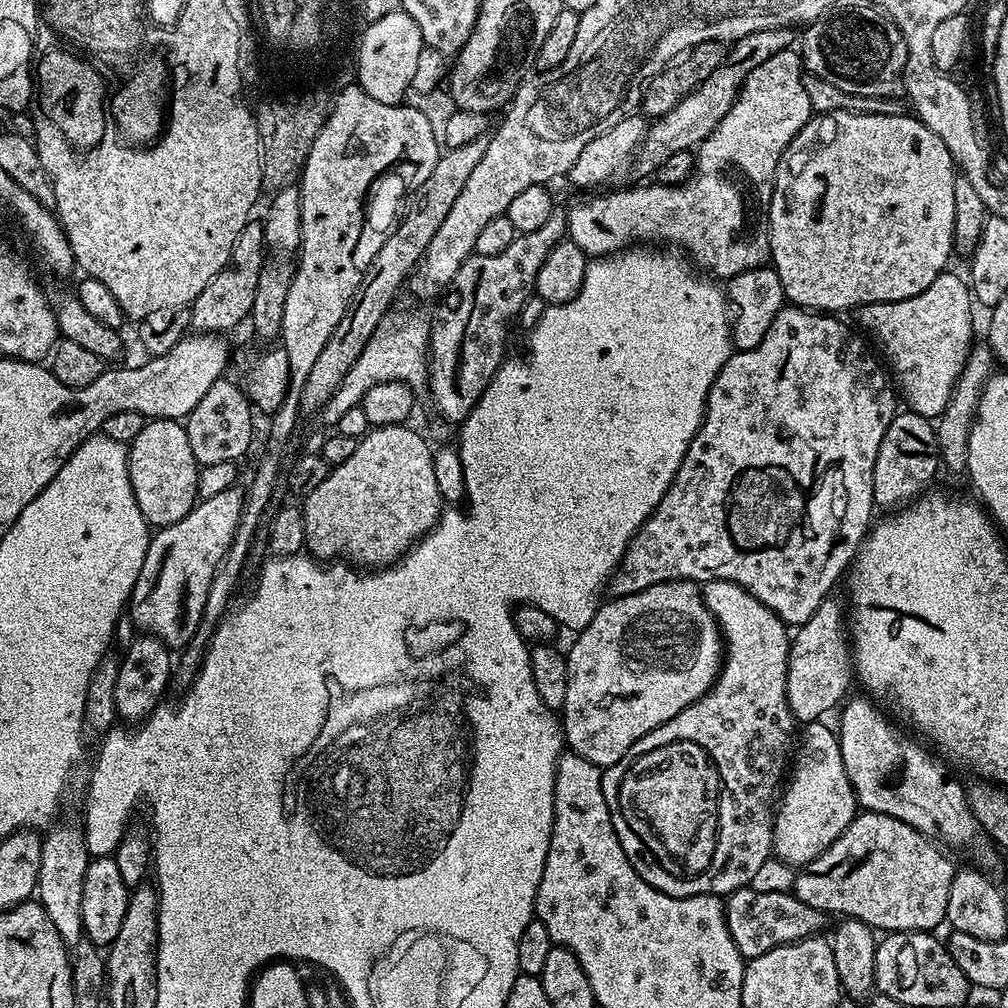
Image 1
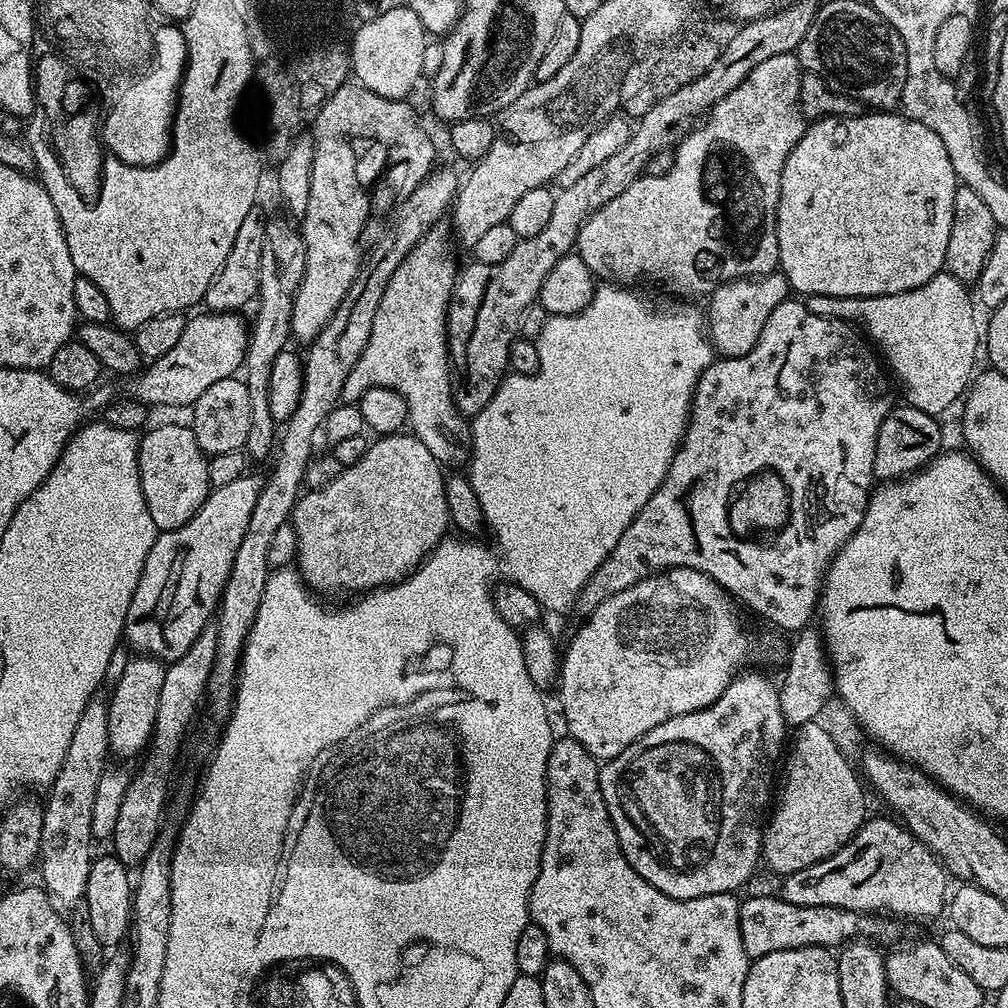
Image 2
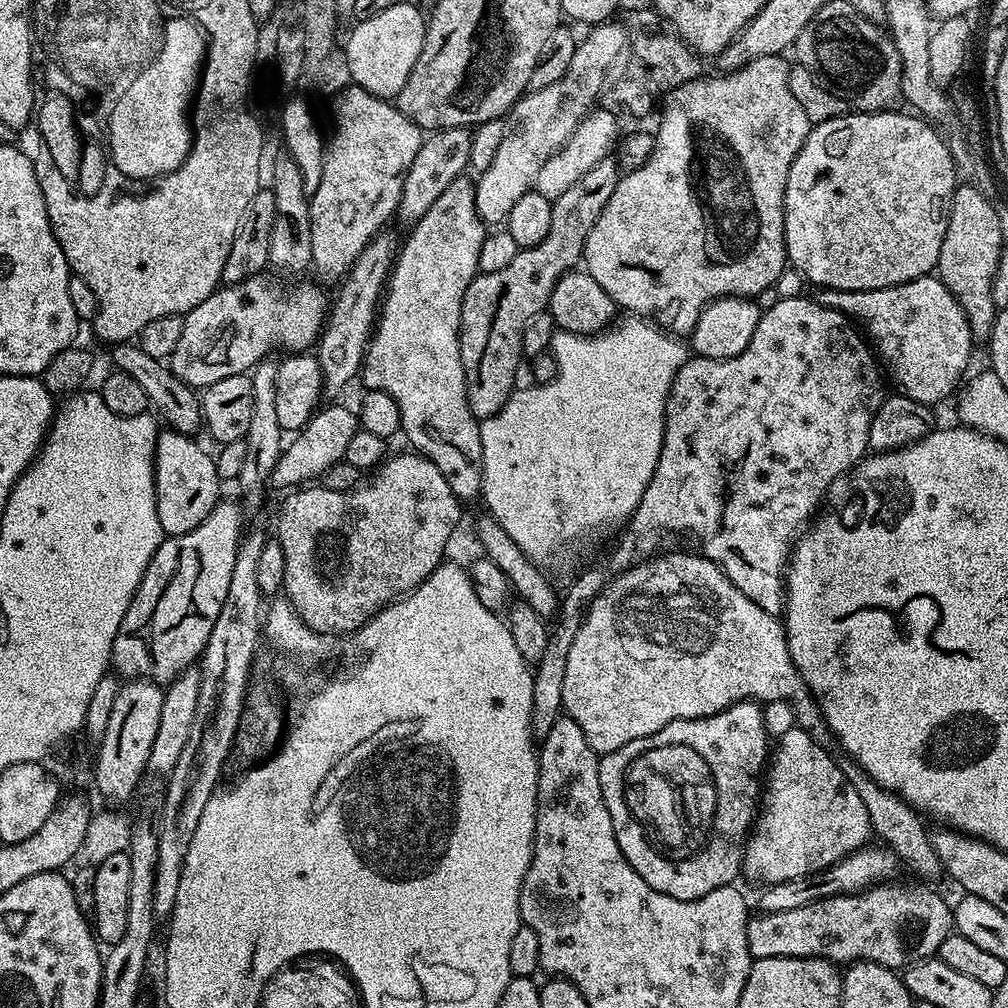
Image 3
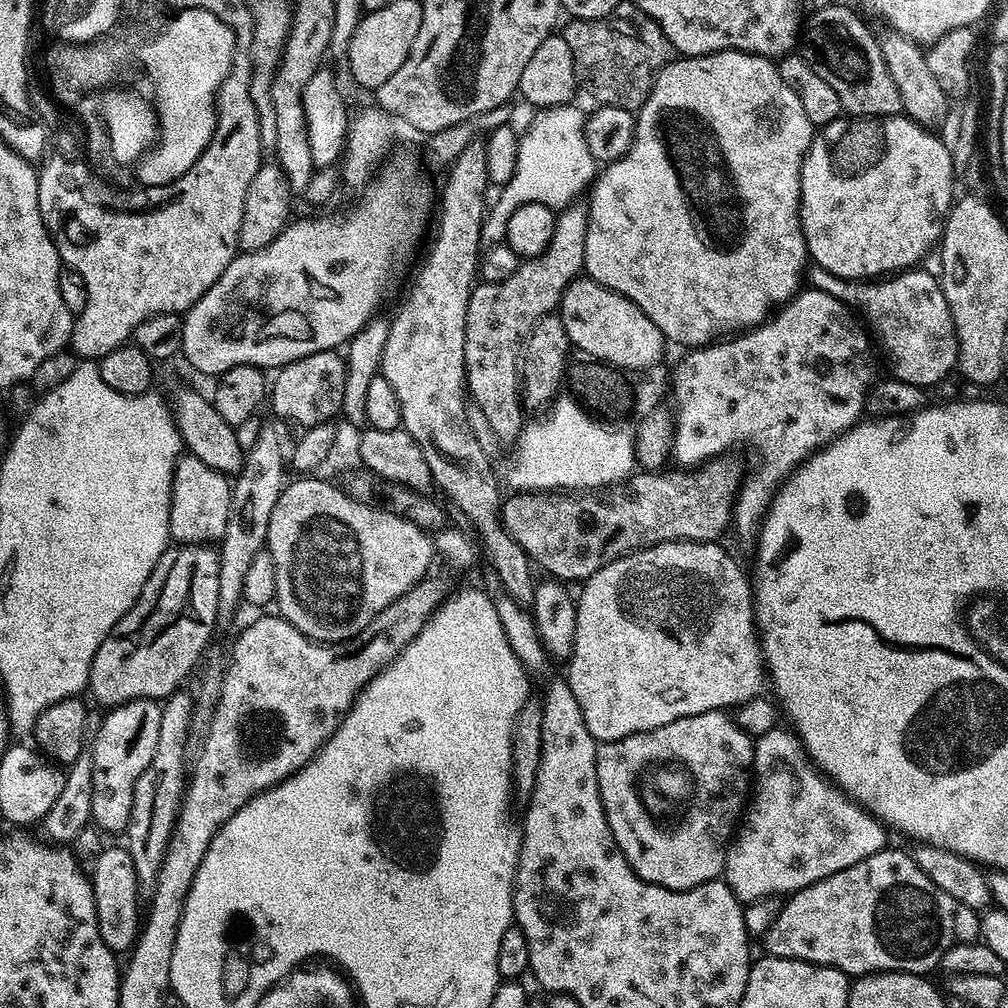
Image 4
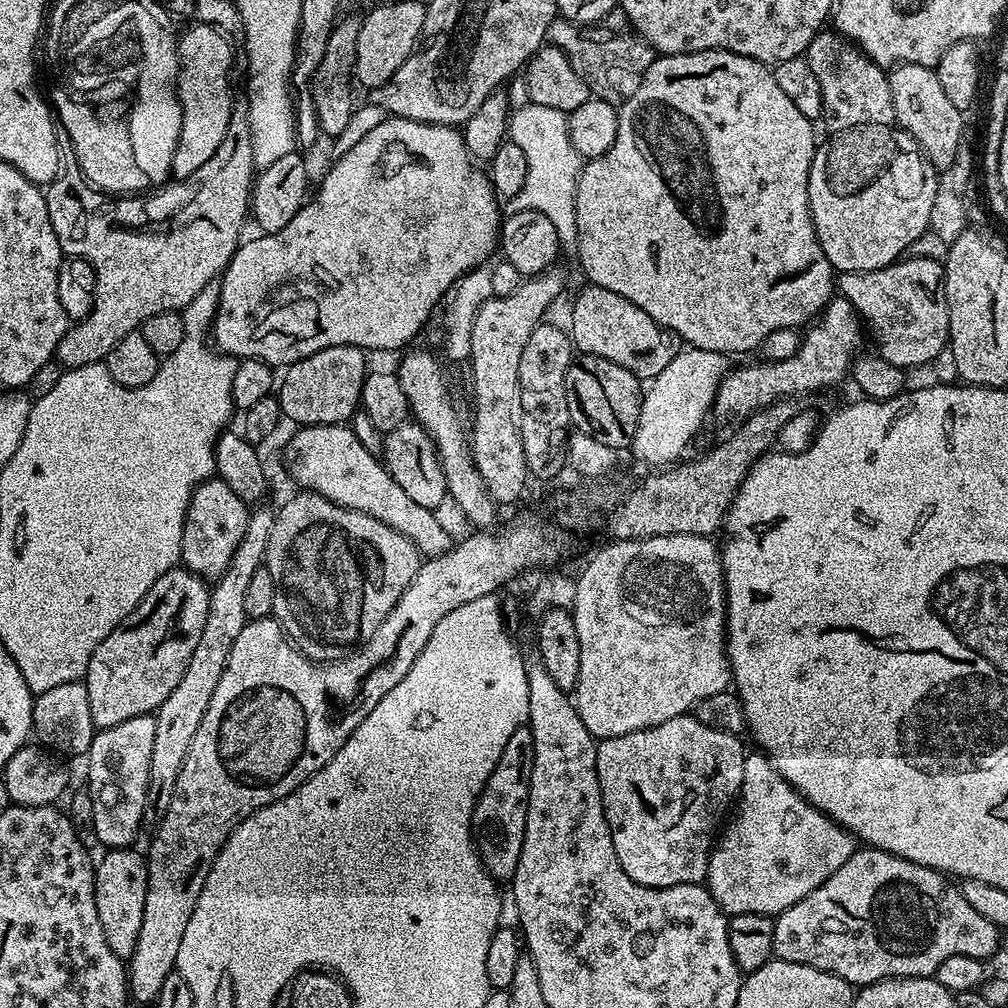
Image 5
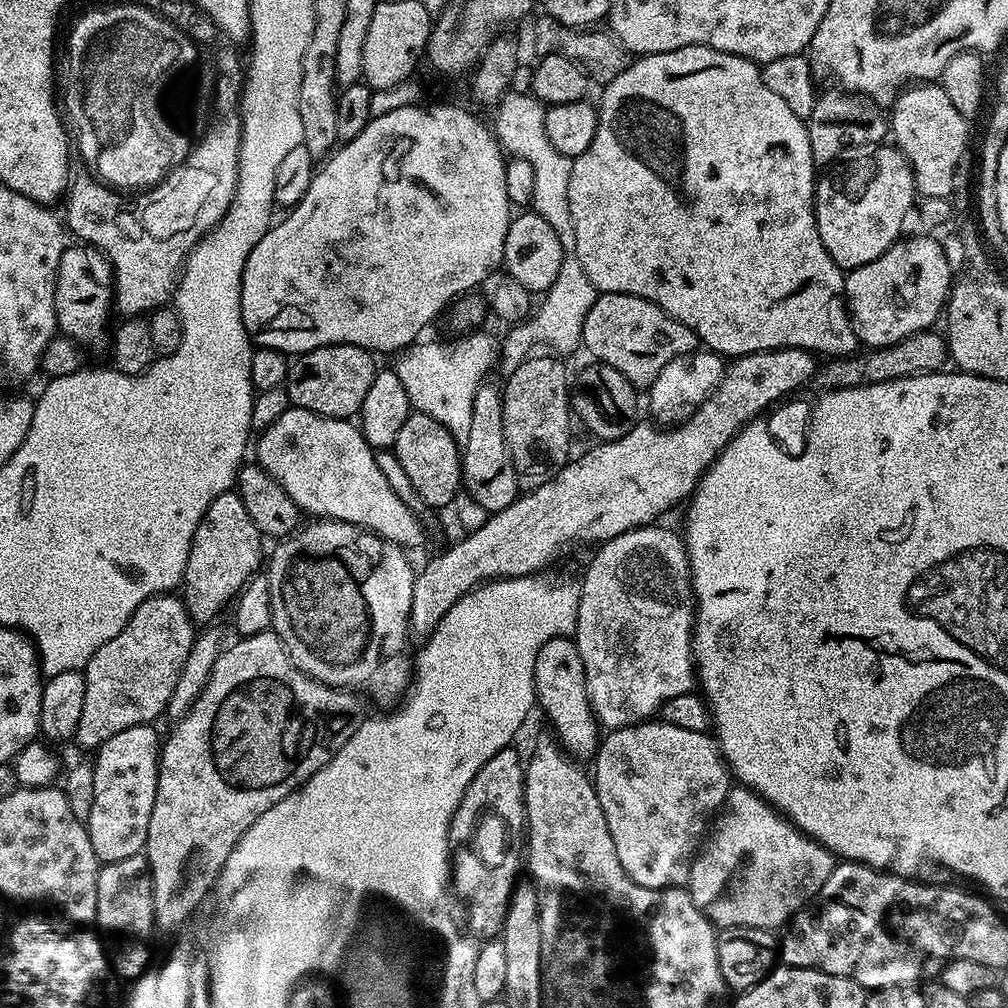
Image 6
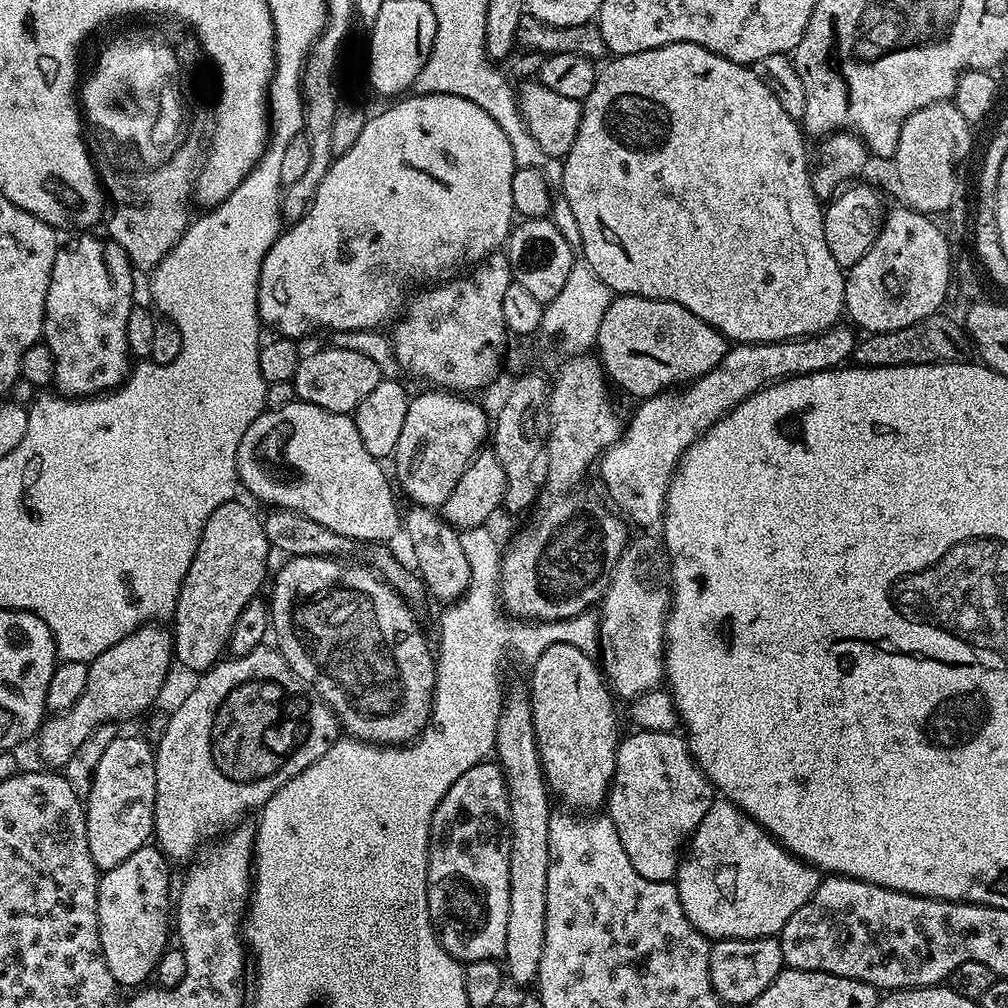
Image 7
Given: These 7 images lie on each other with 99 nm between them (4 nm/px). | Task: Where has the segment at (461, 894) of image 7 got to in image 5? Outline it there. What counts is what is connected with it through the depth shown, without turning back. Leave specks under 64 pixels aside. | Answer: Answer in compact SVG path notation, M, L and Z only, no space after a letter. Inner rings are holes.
M525 726L514 730L506 742L506 750L502 750L502 758L494 766L482 794L476 799L476 809L472 815L474 832L474 847L480 854L484 868L497 881L507 881L514 874L518 866L518 858L522 850L522 838L526 826L526 810L530 798L530 770L534 766L534 734L531 728Z

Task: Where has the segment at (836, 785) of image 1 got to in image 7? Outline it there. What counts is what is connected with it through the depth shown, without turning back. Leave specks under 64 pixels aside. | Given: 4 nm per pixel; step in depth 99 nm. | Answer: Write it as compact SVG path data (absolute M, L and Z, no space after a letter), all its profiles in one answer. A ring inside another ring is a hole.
M716 798L690 837L674 883L686 918L715 942L776 936L790 922L794 910L816 892L821 879L817 869L787 852L734 802Z

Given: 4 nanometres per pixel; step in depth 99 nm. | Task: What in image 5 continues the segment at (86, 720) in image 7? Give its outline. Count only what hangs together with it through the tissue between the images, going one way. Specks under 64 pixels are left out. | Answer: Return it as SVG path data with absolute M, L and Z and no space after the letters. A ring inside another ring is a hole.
M174 566L162 574L154 586L150 586L142 602L138 602L132 611L130 622L114 629L98 650L90 654L90 666L83 681L90 694L90 718L97 730L155 713L162 702L166 702L166 697L172 693L174 686L178 686L182 674L186 674L186 662L190 662L190 654L194 654L194 646L198 646L198 638L202 635L202 626L206 626L209 591L204 577L183 566Z

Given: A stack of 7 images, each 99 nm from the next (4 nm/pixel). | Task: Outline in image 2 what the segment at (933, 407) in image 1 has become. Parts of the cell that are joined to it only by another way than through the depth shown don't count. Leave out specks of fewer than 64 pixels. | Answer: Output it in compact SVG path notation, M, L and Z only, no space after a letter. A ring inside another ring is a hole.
M941 274L914 290L898 294L817 296L814 310L819 316L859 325L886 364L888 359L891 375L900 379L904 387L903 399L913 408L939 417L940 412L946 411L956 399L957 403L965 395L977 367L976 351L982 348L981 333L980 336L976 333L973 297L970 292L968 297L968 292L969 289L958 278Z

